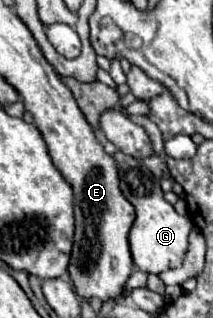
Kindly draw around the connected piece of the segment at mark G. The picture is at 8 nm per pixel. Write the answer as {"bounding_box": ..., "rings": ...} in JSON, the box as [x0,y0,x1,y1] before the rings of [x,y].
{"bounding_box":[114,151,192,275],"rings":[[[116,151],[114,159],[118,163],[118,177],[120,177],[122,195],[136,209],[136,219],[134,219],[134,225],[132,225],[130,237],[128,237],[134,267],[138,271],[156,273],[156,275],[162,271],[180,267],[184,253],[186,253],[186,247],[188,247],[188,233],[192,229],[190,219],[186,215],[176,213],[176,209],[164,199],[164,193],[160,189],[158,179],[150,173],[150,169],[142,161],[138,161],[122,151]]]}

